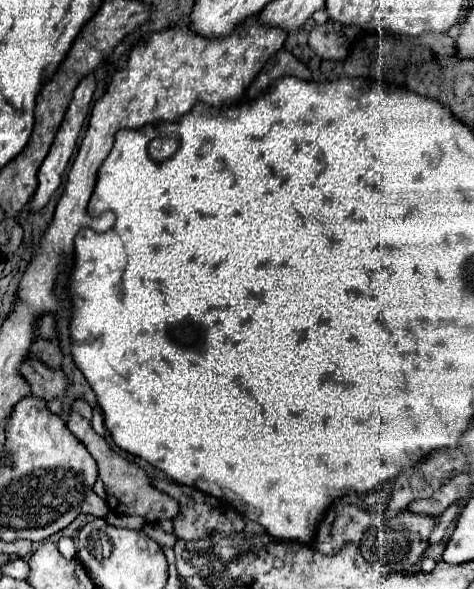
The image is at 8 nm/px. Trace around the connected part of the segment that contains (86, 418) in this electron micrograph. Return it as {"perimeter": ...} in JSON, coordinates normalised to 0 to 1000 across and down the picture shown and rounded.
{"perimeter":[[[165,677],[156,681],[152,688],[152,701],[148,701],[148,732],[181,756],[181,762],[190,766],[190,772],[203,779],[207,786],[207,796],[211,796],[211,813],[219,817],[224,823],[224,837],[228,837],[228,861],[232,868],[249,871],[249,874],[291,874],[300,881],[308,881],[312,888],[329,888],[329,885],[342,885],[342,881],[367,881],[376,871],[380,871],[380,854],[371,854],[371,847],[363,847],[359,840],[350,840],[346,834],[329,830],[312,810],[312,803],[287,789],[287,786],[274,786],[266,776],[249,772],[245,766],[232,762],[228,749],[219,742],[211,742],[194,722],[190,722],[190,705],[194,705],[194,694],[181,681]]]}

